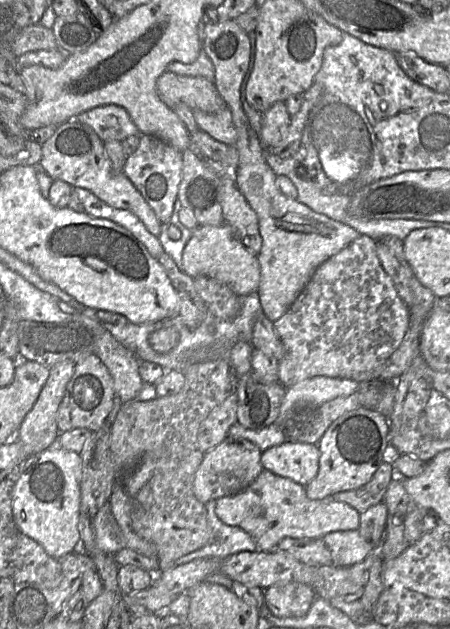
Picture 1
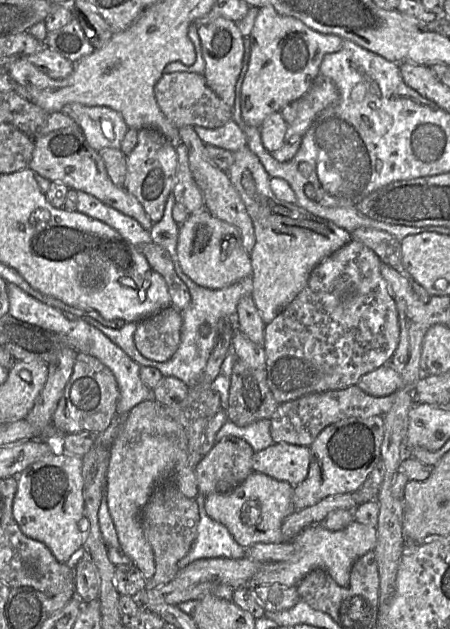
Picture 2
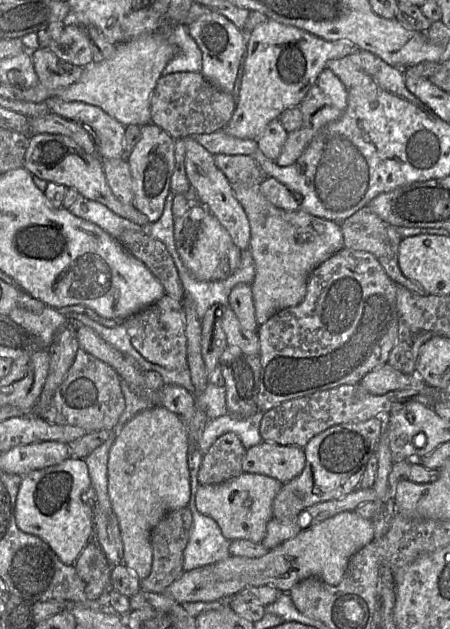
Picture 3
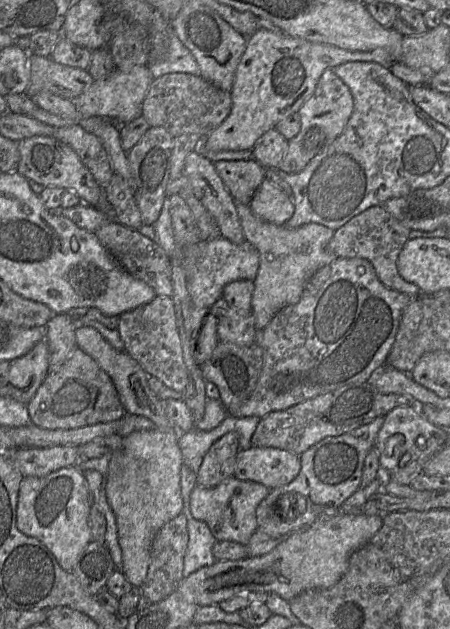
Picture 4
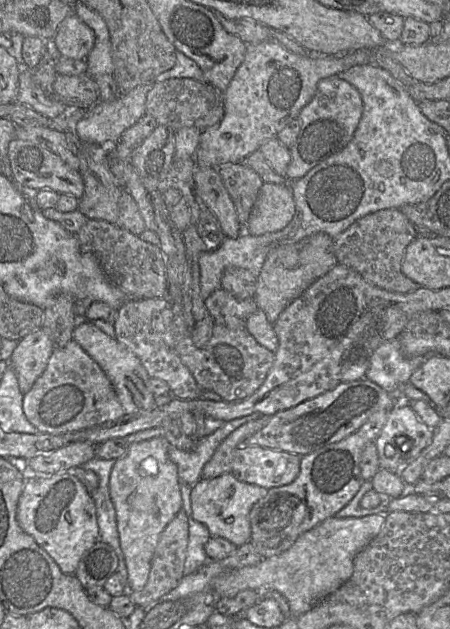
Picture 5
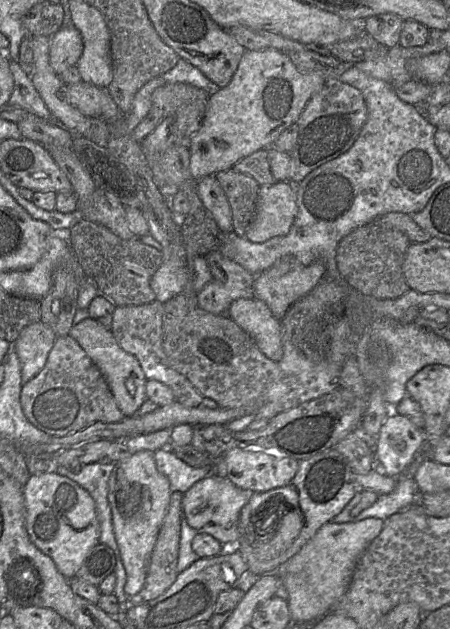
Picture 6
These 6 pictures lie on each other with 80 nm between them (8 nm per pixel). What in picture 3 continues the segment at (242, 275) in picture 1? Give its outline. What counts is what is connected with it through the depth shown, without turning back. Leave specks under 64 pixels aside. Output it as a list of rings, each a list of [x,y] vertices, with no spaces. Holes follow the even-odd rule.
[[[192,203],[182,216],[174,219],[174,241],[182,263],[200,281],[224,280],[234,274],[241,265],[242,250],[234,244],[219,221],[199,203]]]

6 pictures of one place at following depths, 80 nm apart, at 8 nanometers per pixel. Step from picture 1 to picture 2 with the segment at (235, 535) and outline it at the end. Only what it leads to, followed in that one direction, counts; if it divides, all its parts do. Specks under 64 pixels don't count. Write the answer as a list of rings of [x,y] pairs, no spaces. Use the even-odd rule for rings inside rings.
[[[198,494],[195,501],[199,508],[199,524],[197,537],[189,552],[179,560],[178,567],[182,569],[195,560],[202,558],[245,557],[246,548],[239,545],[229,530],[221,523],[213,520],[205,511],[205,496]]]

